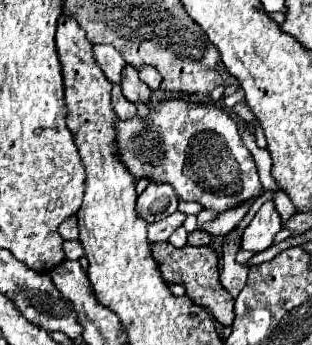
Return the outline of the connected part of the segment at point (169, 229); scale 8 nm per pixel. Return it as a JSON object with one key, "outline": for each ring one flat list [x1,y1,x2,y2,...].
{"outline":[[175,211,173,215,169,215,169,217,165,217,165,219,157,221,157,223,153,223,153,225,149,225,149,227,147,227,147,231,149,231,149,241,151,241,151,243,153,243,153,241,167,241,167,239,171,237,171,233,173,233,177,227,183,225,183,221,185,221,185,215,179,213,179,211]]}

